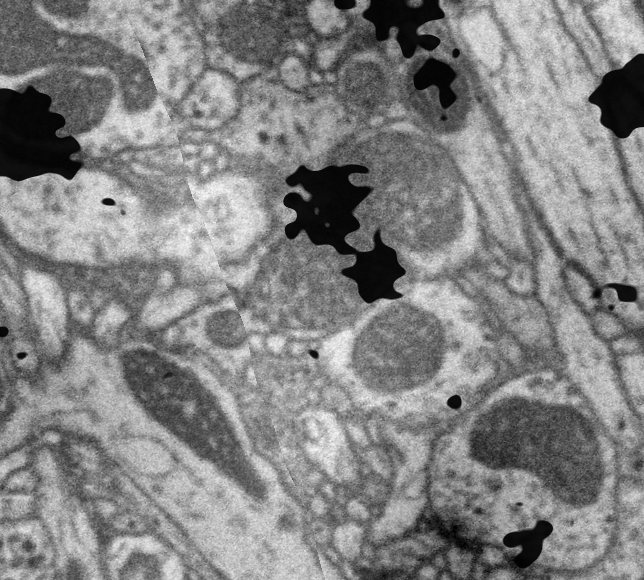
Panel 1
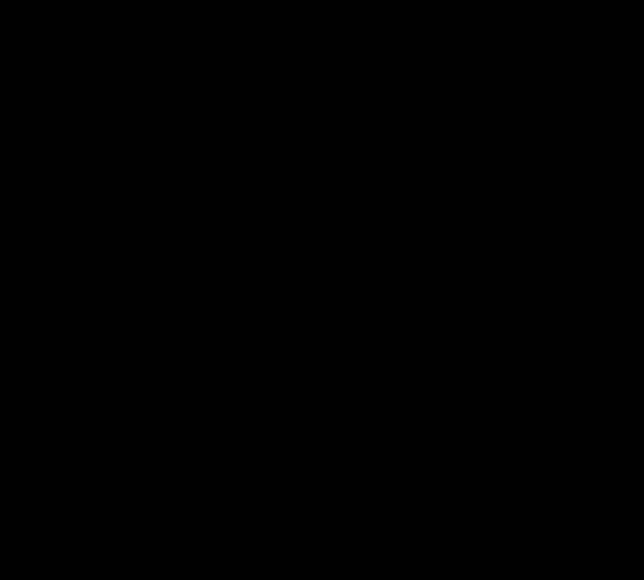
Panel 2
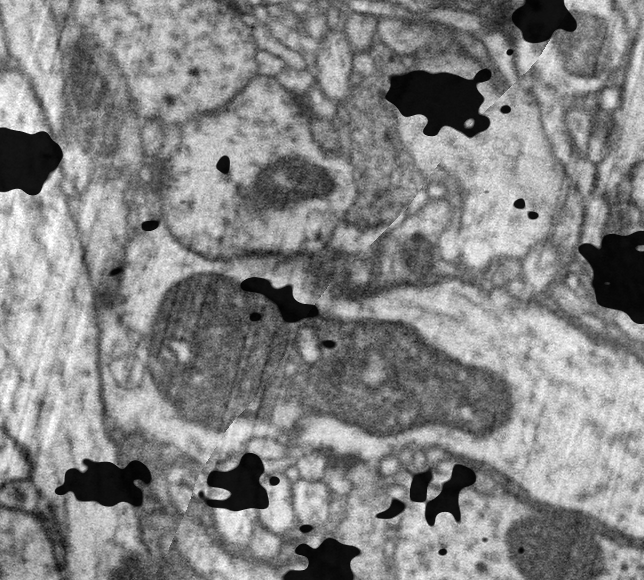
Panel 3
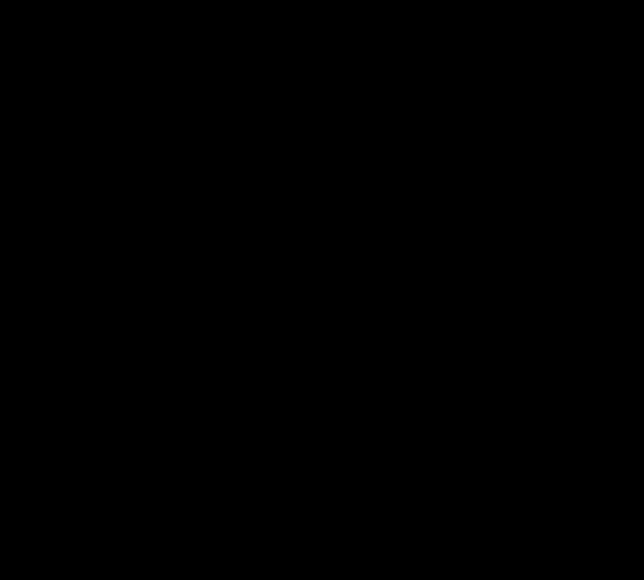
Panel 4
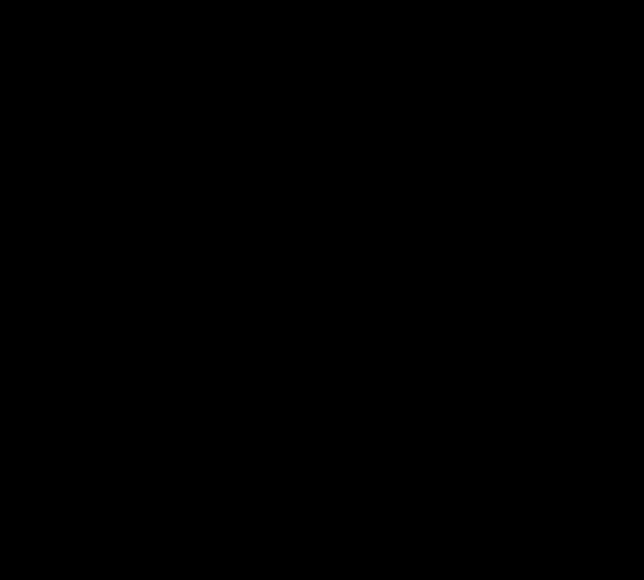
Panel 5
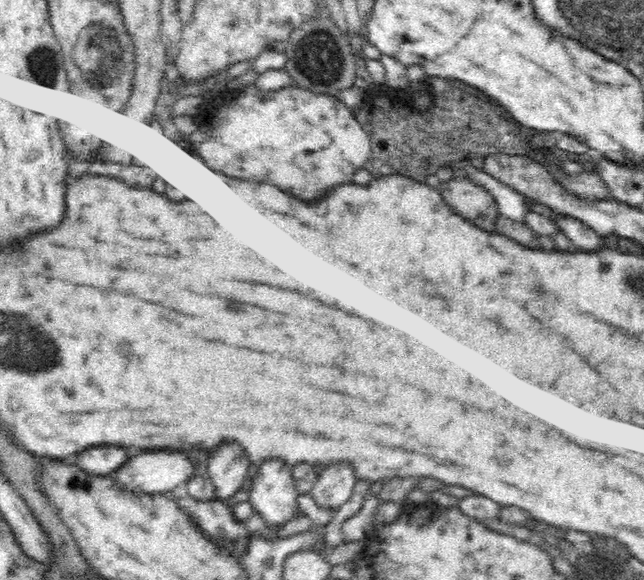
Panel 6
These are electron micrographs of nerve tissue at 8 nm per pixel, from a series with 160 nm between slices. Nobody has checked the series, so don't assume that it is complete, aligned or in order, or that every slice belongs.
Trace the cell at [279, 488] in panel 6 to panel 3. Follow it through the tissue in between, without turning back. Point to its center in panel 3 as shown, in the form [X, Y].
[277, 512]

